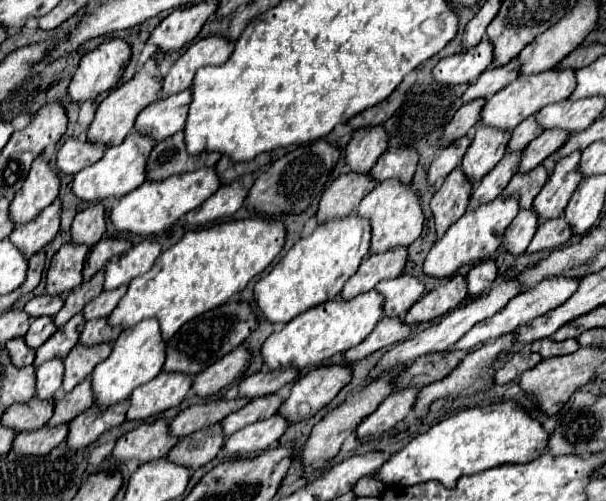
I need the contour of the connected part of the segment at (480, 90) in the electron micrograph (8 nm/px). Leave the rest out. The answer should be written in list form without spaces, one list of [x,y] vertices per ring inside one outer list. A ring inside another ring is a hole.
[[[517,58],[505,66],[489,66],[475,84],[471,84],[463,96],[463,102],[471,102],[475,98],[491,98],[501,88],[517,78]]]

